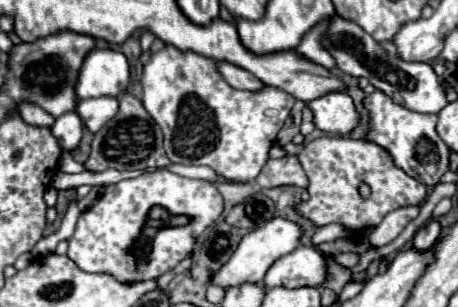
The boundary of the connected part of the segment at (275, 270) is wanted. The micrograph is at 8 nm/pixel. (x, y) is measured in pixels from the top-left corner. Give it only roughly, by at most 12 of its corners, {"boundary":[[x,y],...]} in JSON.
{"boundary":[[296,247],[278,259],[262,285],[318,287],[326,279],[322,253]]}

